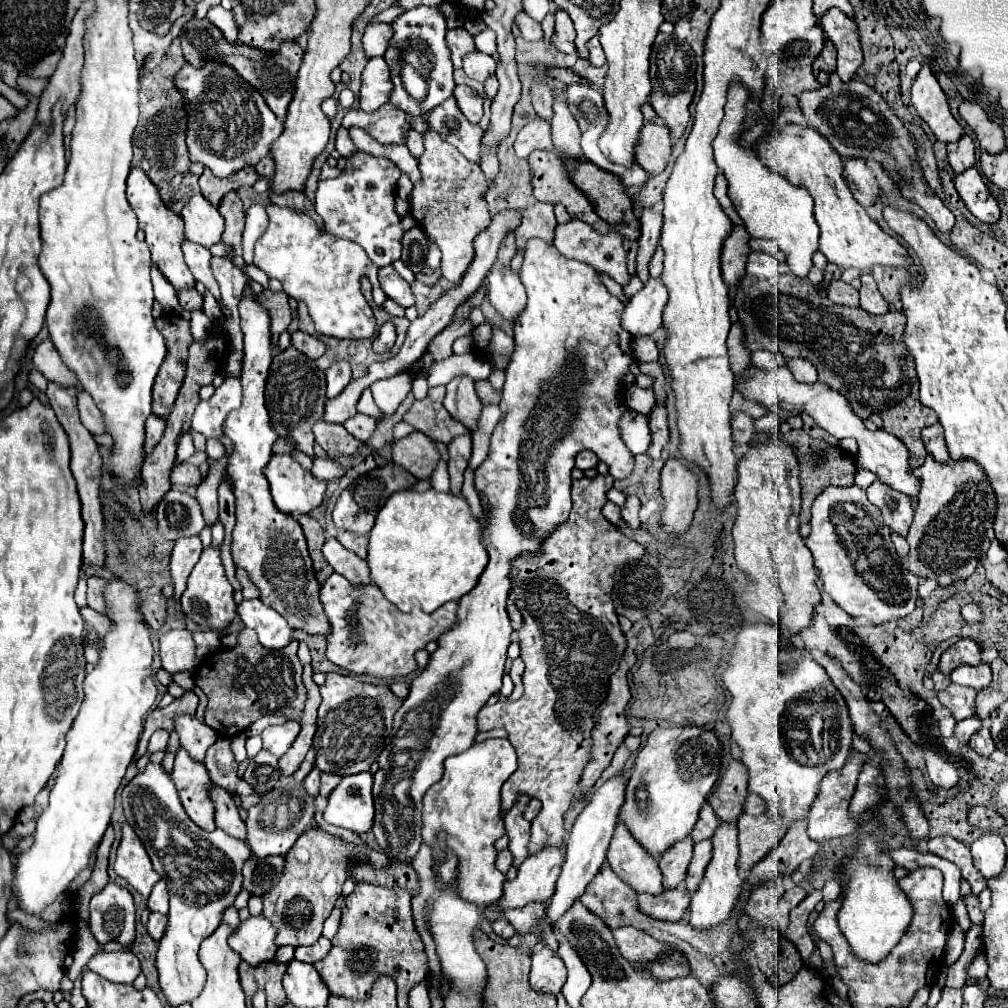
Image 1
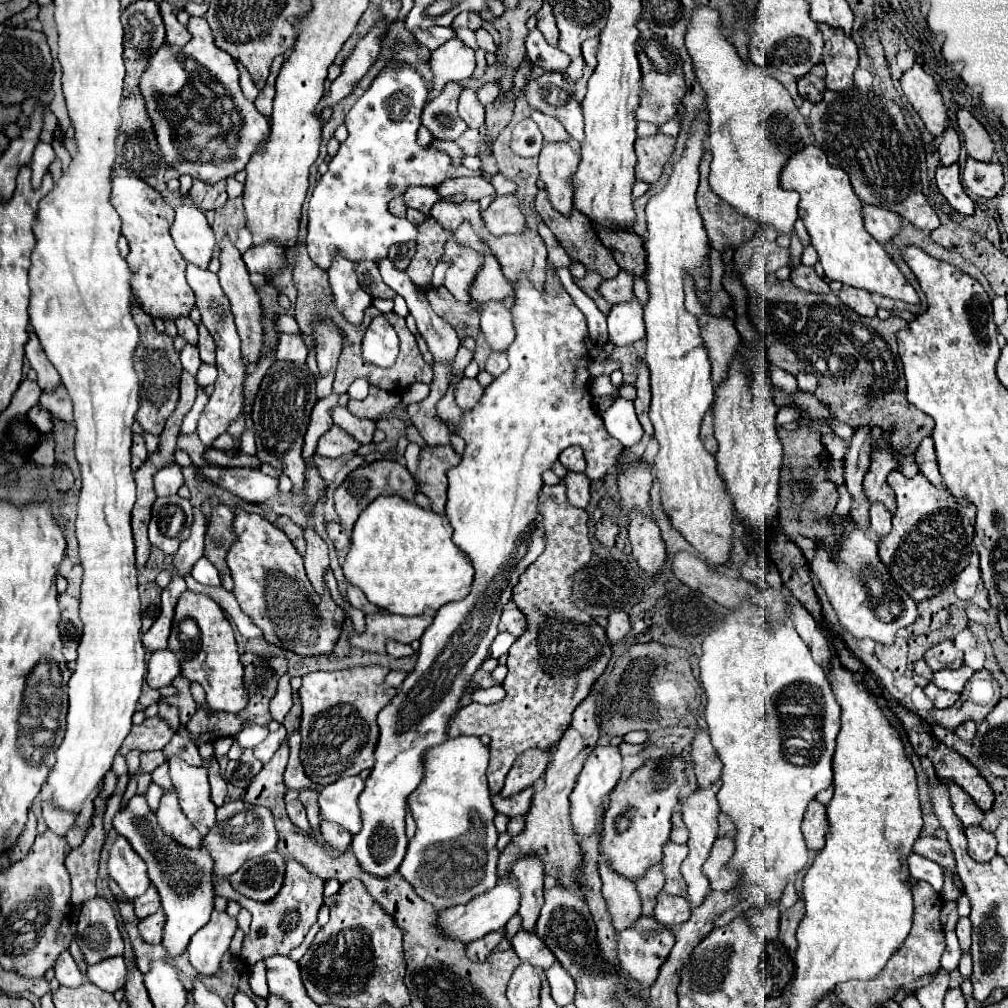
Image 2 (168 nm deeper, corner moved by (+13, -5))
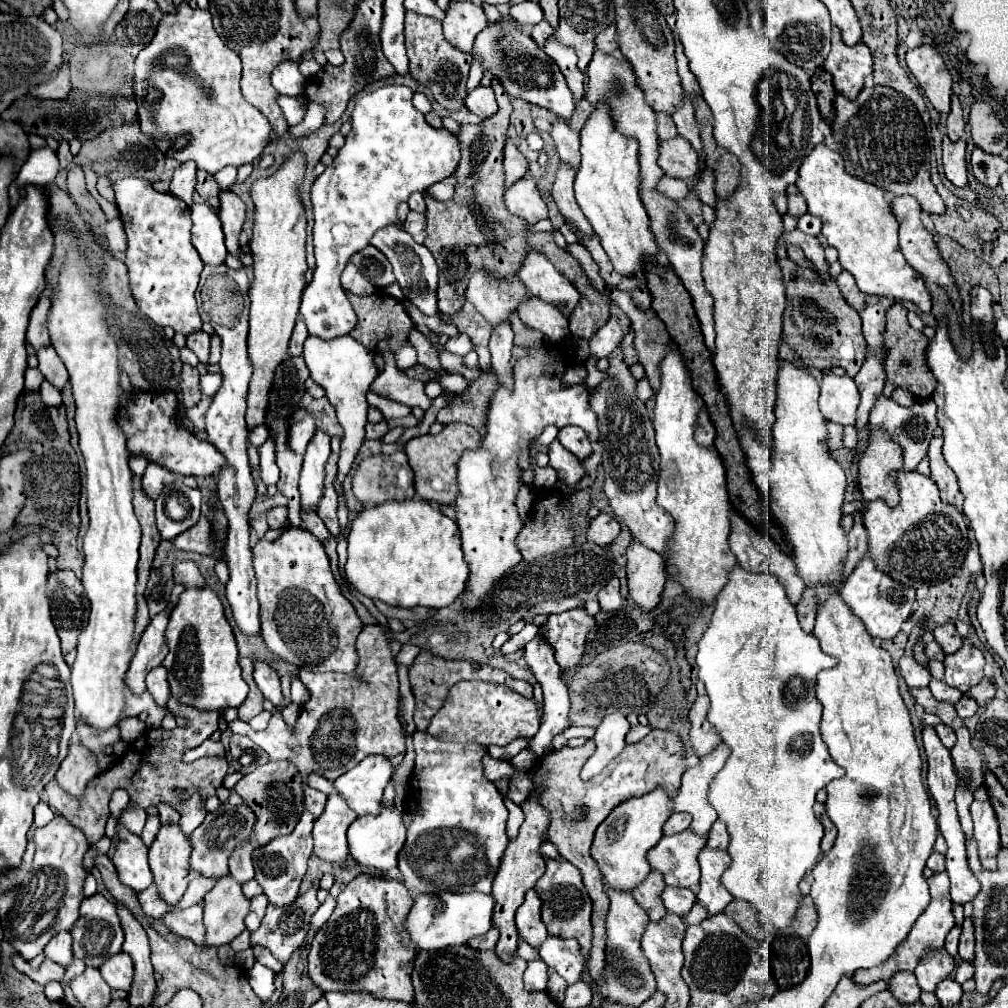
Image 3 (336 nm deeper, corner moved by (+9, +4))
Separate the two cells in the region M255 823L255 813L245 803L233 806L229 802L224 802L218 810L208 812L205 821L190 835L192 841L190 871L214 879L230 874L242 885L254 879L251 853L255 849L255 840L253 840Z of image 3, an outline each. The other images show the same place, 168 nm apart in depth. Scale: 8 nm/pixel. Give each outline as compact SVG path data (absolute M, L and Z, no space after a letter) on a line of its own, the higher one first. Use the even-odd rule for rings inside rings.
M224 802L218 810L208 812L205 821L191 833L192 851L190 854L190 871L203 877L219 879L228 875L228 858L237 845L252 841L256 823L255 813L248 804L240 806Z
M255 840L237 845L228 858L228 873L239 884L254 879L254 866L251 853L255 849Z

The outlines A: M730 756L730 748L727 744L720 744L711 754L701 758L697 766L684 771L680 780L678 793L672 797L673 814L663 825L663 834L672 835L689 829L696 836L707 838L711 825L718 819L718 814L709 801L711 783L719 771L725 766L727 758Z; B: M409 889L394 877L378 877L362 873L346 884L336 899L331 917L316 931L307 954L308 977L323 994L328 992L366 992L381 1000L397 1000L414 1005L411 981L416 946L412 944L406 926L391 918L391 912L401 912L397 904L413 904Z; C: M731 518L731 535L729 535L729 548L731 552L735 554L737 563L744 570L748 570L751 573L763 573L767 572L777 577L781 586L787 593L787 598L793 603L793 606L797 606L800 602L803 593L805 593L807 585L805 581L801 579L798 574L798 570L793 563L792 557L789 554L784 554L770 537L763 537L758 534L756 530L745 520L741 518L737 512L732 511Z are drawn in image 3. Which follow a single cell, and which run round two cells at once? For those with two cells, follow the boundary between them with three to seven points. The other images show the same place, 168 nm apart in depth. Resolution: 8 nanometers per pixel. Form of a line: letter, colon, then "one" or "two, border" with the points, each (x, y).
A: two, border (674, 811), (684, 810), (691, 816), (691, 823), (688, 828)
B: one
C: one

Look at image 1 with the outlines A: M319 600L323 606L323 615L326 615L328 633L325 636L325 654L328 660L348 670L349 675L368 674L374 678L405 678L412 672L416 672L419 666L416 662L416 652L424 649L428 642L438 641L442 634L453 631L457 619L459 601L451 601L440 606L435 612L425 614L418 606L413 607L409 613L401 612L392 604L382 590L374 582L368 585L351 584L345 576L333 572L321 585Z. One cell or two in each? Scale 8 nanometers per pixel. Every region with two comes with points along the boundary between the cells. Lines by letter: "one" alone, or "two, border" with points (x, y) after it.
A: one

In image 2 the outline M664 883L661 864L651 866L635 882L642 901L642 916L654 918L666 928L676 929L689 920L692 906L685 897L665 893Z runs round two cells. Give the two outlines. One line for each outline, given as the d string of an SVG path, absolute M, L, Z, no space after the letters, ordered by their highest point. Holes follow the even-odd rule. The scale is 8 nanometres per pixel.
M661 864L651 866L645 875L635 882L642 901L642 916L654 918L654 907L658 896L664 890L664 883Z
M663 890L658 896L654 907L654 919L666 926L676 929L689 920L692 913L692 906L685 897L669 895Z

